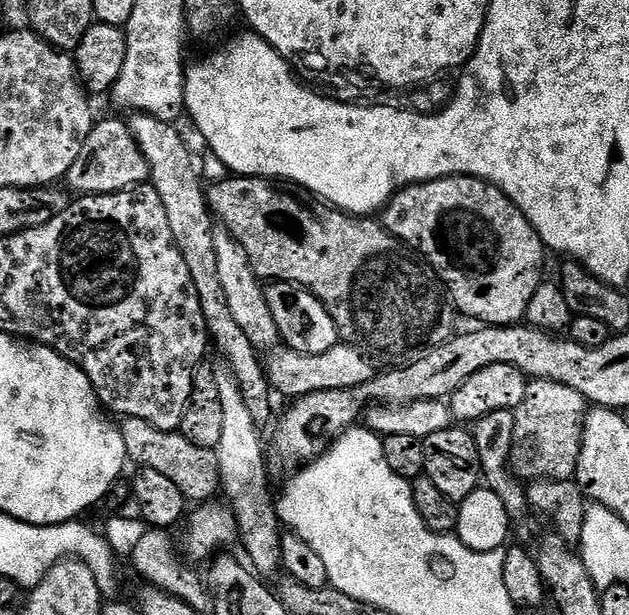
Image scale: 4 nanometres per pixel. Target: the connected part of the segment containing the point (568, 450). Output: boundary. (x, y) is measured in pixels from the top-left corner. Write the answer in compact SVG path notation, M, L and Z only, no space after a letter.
M548 378L528 381L525 400L514 410L516 428L510 470L524 483L541 480L569 482L574 479L577 460L581 456L583 425L589 403L573 388L557 384Z

